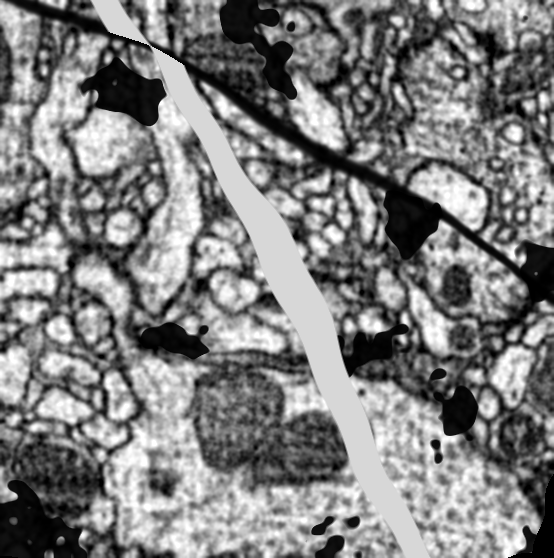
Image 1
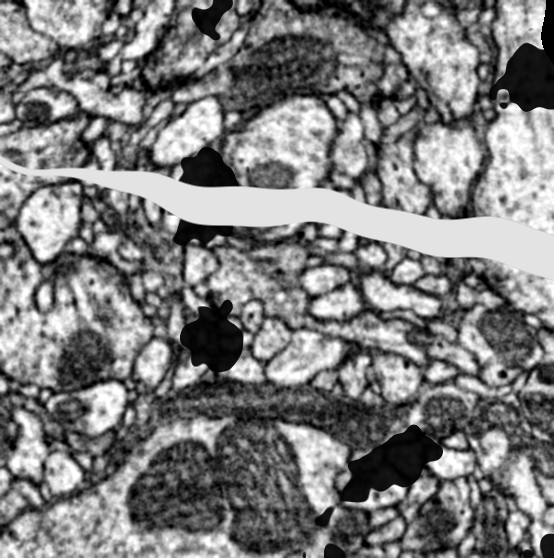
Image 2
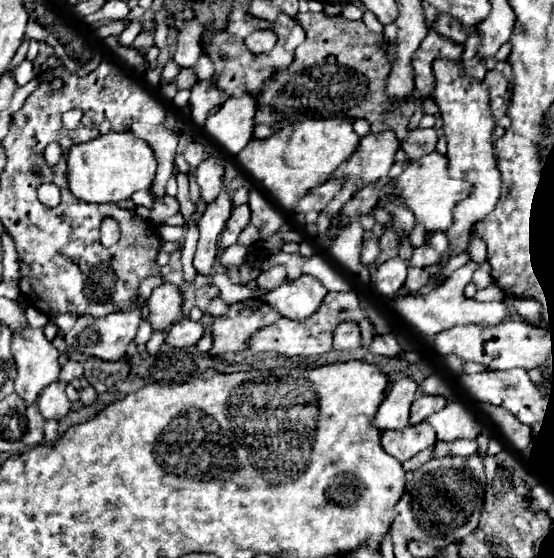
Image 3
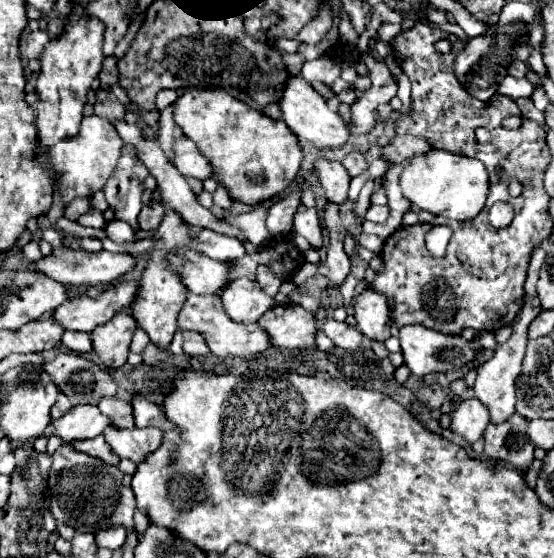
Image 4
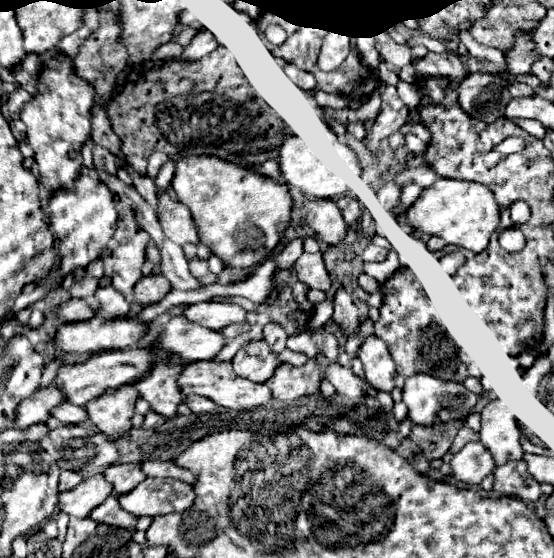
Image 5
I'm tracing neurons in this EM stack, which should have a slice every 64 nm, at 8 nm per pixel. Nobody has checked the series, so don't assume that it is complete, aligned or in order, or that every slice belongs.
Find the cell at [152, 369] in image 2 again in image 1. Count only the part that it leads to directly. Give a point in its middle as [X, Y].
[392, 293]

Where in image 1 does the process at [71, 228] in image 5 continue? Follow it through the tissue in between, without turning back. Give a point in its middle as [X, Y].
[110, 140]

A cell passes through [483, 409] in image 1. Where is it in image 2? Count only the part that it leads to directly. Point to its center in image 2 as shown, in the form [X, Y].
[61, 475]

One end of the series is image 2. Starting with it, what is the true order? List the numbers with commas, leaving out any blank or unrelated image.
2, 5, 4, 3, 1

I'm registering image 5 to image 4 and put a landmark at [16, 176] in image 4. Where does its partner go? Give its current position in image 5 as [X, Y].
[19, 240]

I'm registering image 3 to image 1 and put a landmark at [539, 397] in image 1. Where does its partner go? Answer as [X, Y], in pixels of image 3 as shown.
[0, 382]

